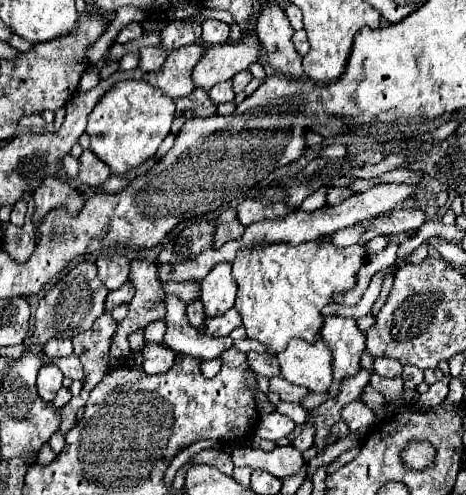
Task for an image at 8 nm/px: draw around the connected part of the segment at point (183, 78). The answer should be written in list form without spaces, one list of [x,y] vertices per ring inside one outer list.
[[[188,44],[178,50],[170,50],[162,70],[142,74],[142,80],[152,84],[154,88],[160,88],[170,98],[188,96],[194,90],[190,72],[198,58],[202,56],[202,52],[204,48],[198,44]]]

